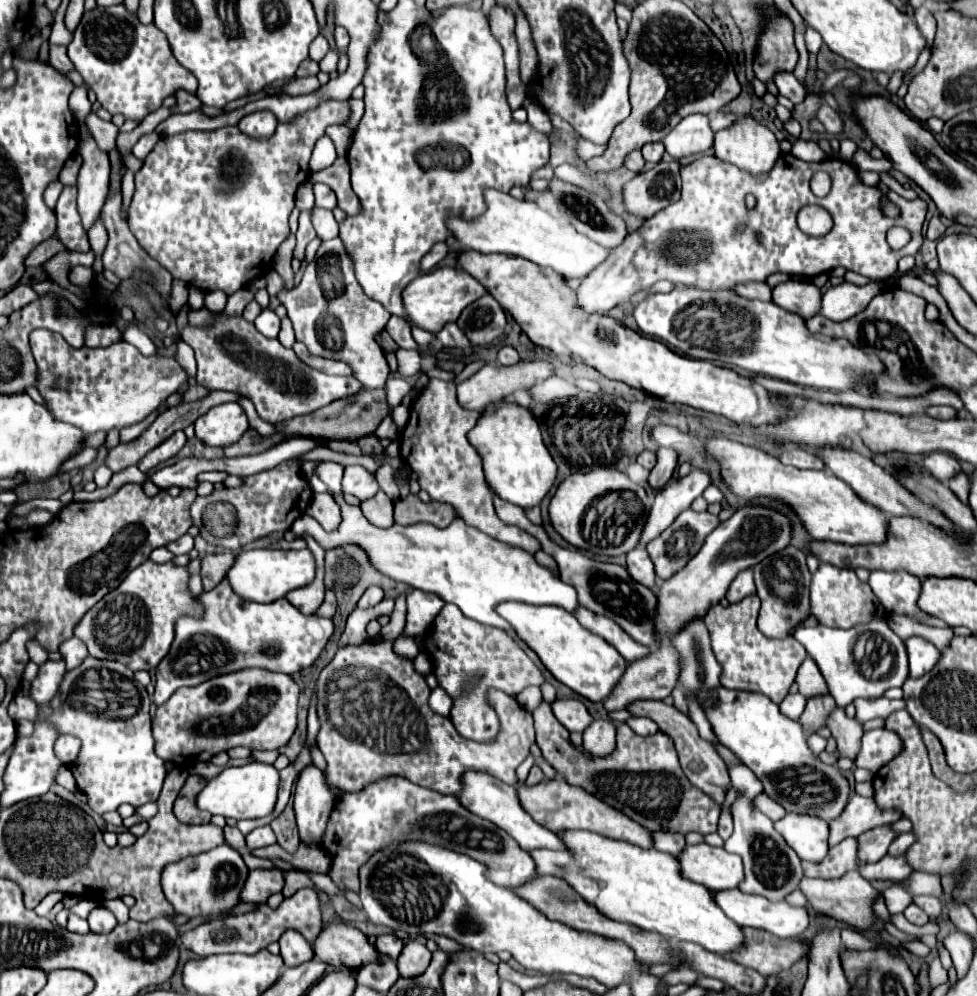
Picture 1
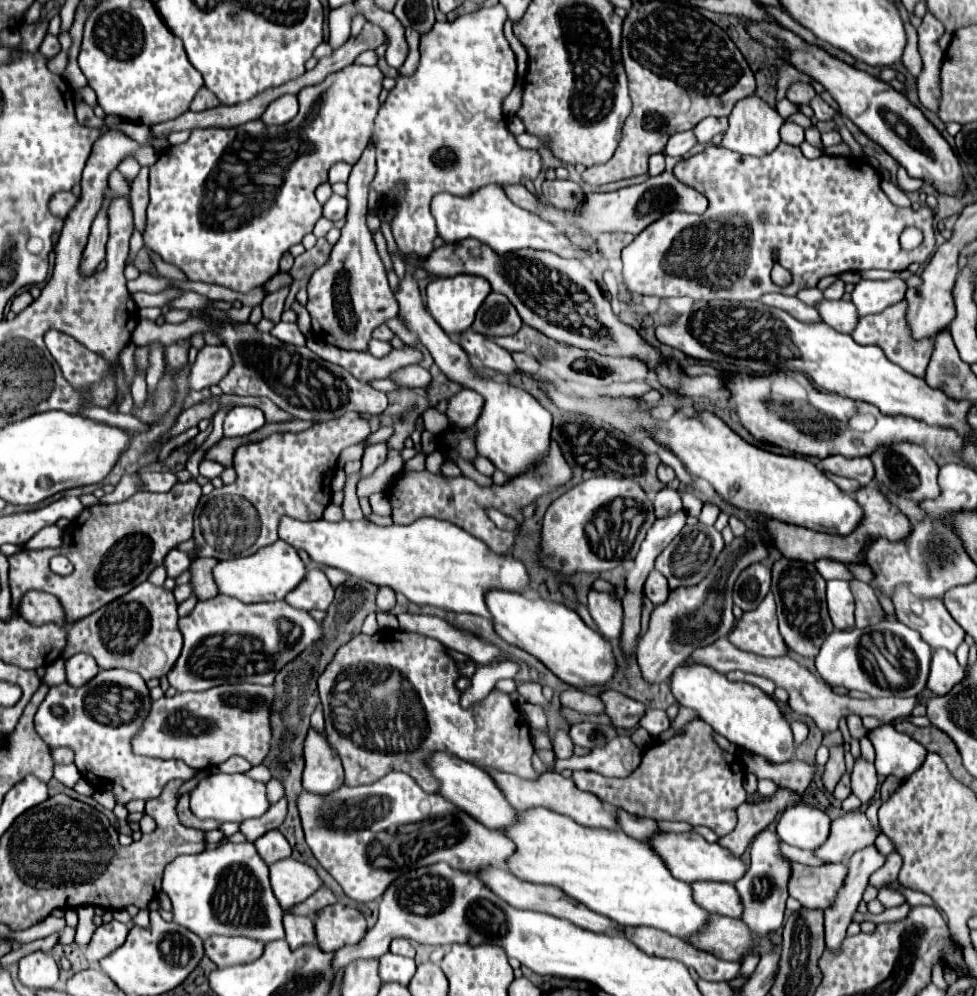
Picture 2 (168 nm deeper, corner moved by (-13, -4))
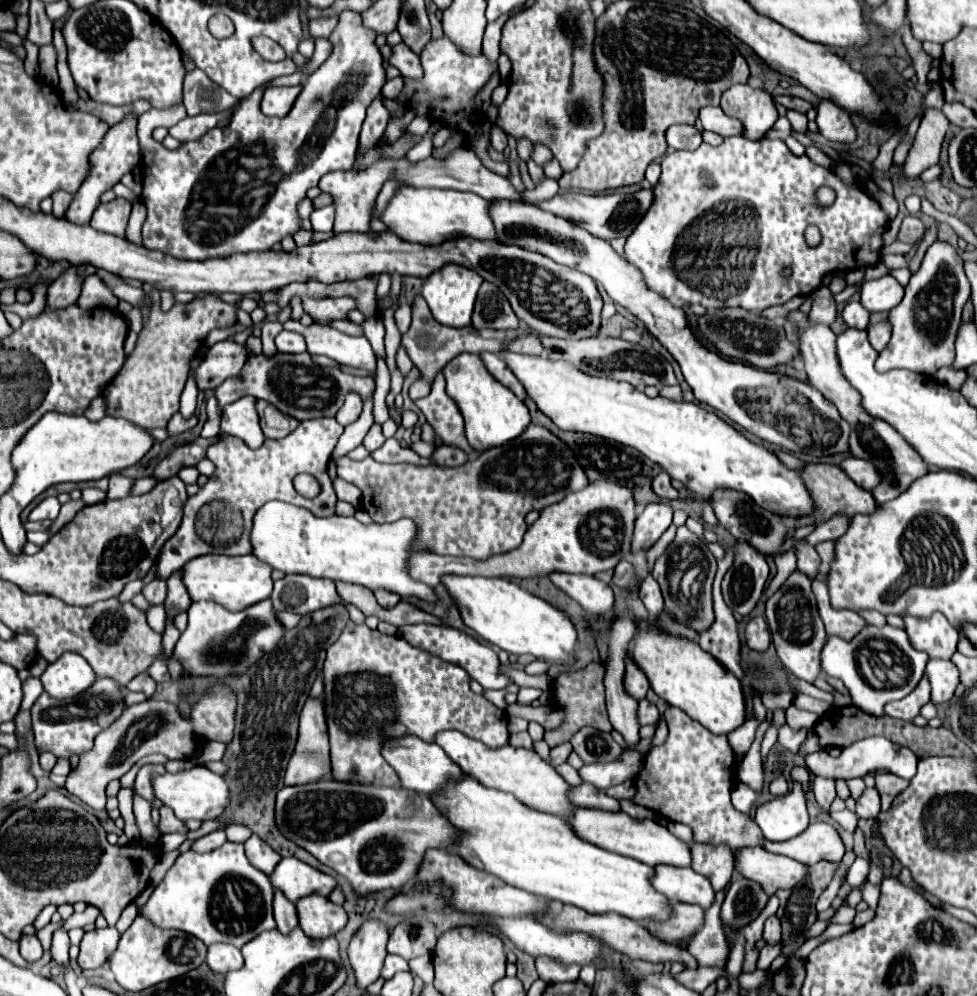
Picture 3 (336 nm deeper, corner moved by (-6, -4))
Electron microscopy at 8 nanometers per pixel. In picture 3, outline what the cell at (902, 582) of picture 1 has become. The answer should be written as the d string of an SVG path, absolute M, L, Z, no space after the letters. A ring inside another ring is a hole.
M934 612L928 620L904 616L904 622L914 648L926 652L930 660L950 660L956 652L960 634L940 612Z

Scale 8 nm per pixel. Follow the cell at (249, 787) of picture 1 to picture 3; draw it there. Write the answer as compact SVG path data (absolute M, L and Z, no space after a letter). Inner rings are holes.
M194 766L186 772L166 772L166 774L152 774L152 788L154 798L160 800L164 806L172 808L176 818L180 820L214 820L218 814L222 814L222 808L228 804L228 784L222 776L214 774L206 766Z

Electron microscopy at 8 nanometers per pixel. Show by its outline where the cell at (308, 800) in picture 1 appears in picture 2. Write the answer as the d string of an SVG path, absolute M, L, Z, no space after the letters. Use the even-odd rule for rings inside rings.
M309 730L305 740L305 772L303 788L327 796L343 786L343 766L323 734Z

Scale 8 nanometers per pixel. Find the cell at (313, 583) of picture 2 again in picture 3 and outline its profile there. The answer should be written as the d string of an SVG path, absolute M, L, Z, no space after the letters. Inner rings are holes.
M286 574L282 580L274 582L274 592L270 596L274 610L290 610L294 614L308 614L318 608L341 602L355 624L364 624L366 617L354 605L349 604L336 594L336 586L330 580L320 580L312 576Z

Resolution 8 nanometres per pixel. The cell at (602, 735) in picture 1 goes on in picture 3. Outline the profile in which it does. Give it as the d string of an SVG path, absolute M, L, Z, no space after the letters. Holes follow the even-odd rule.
M624 750L624 754L608 764L586 764L578 770L584 782L594 784L598 790L606 790L610 786L622 784L624 780L632 780L638 776L642 768L644 756L640 752Z

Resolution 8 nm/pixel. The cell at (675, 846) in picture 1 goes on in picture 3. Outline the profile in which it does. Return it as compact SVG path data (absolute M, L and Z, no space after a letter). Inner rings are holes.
M582 782L580 786L570 786L568 790L568 796L570 800L578 806L584 806L584 808L600 808L600 810L610 810L610 812L616 812L620 810L618 806L618 800L608 796L606 792L602 790L596 790L592 784L588 782Z

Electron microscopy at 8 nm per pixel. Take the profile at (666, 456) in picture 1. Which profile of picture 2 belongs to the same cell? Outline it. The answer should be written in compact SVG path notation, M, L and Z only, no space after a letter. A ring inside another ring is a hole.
M671 480L657 496L655 496L655 512L657 518L669 516L681 508L681 494L679 494L679 480Z

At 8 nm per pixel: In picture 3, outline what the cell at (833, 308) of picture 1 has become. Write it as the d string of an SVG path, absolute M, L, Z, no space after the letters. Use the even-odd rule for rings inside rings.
M882 276L878 280L864 282L860 290L860 302L870 312L888 312L904 296L904 288L894 276Z

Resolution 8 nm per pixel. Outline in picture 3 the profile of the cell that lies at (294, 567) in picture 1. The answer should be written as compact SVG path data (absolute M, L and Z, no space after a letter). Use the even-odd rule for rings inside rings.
M254 554L246 556L198 556L194 560L188 560L182 568L182 582L186 584L186 590L192 596L192 602L198 600L212 600L222 604L224 608L230 608L234 612L244 610L260 600L270 598L272 594L272 568L258 560Z

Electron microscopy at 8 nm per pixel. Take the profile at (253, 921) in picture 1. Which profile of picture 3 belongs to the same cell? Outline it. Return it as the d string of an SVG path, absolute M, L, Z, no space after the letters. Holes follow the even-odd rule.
M212 944L208 946L206 964L218 974L226 974L230 970L242 968L244 958L242 958L242 952L232 944Z

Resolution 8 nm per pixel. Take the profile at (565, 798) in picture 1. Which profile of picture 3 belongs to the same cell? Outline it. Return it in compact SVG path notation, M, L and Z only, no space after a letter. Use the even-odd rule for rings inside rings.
M456 730L438 732L434 742L448 754L448 758L454 764L458 764L462 768L462 772L472 774L484 786L508 792L508 794L516 796L518 800L522 800L522 804L526 804L526 806L530 806L538 812L546 812L546 814L562 816L562 818L570 812L572 802L566 796L568 784L534 750L516 748L516 746L510 746L510 744L506 744L502 748L486 748L486 744L482 744L480 740L468 738L462 732L456 732Z

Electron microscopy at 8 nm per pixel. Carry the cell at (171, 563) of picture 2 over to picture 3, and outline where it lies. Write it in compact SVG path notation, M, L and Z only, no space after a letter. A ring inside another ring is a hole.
M152 578L144 588L142 588L142 594L144 598L152 604L152 606L158 606L164 602L166 598L166 582L164 580L158 580L158 578Z

